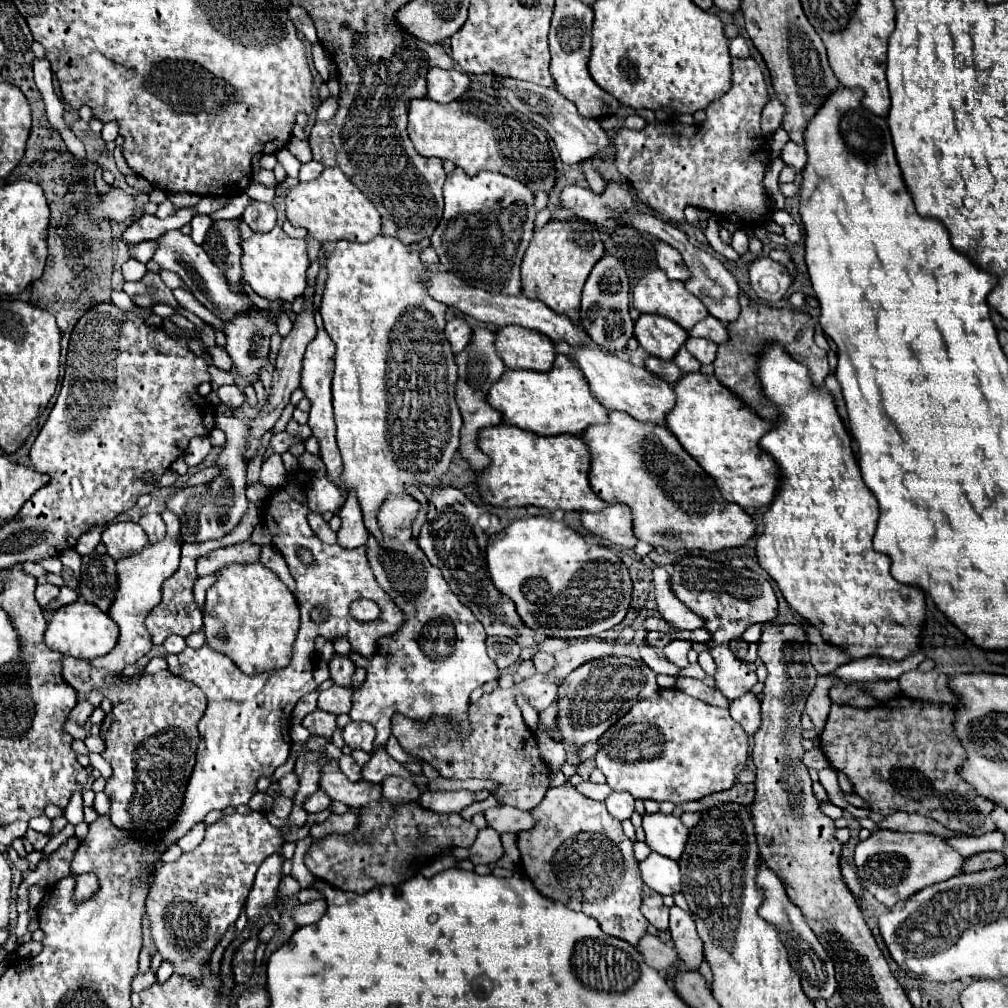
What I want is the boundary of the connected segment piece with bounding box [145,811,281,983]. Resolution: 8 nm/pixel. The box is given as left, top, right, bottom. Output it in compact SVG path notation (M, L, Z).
M253 811L253 815L223 815L207 827L205 839L193 851L183 853L173 863L163 863L155 871L145 901L149 929L159 955L171 961L177 975L199 983L211 953L237 921L259 865L279 845L279 829L269 825L261 811Z

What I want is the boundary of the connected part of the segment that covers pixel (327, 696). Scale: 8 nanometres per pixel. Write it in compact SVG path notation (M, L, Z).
M333 685L331 689L319 693L317 707L327 711L327 713L333 713L333 715L349 713L349 709L351 709L351 691L353 689L345 689L345 687Z

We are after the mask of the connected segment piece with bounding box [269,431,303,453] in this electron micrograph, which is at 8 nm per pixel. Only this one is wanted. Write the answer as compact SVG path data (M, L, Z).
M281 431L281 433L275 433L273 437L271 437L271 449L273 449L273 453L285 453L293 443L297 443L297 441L303 441L301 437L293 437L293 435L289 435L289 433L285 433L285 431Z

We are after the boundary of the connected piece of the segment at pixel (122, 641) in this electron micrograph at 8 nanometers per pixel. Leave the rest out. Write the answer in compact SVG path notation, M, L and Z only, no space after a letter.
M167 507L161 511L161 517L167 525L167 533L163 537L163 541L157 543L149 543L143 547L141 553L119 559L117 561L117 571L119 571L119 593L115 597L115 603L111 605L109 617L119 625L119 641L115 645L115 649L99 659L89 661L91 667L95 669L103 669L107 673L119 675L123 673L125 667L135 665L137 659L141 659L149 649L151 649L151 635L147 635L147 629L143 627L143 619L151 613L153 607L159 605L161 599L161 591L163 591L163 583L177 571L179 567L179 557L181 557L181 541L179 541L179 517L175 513L171 513Z

